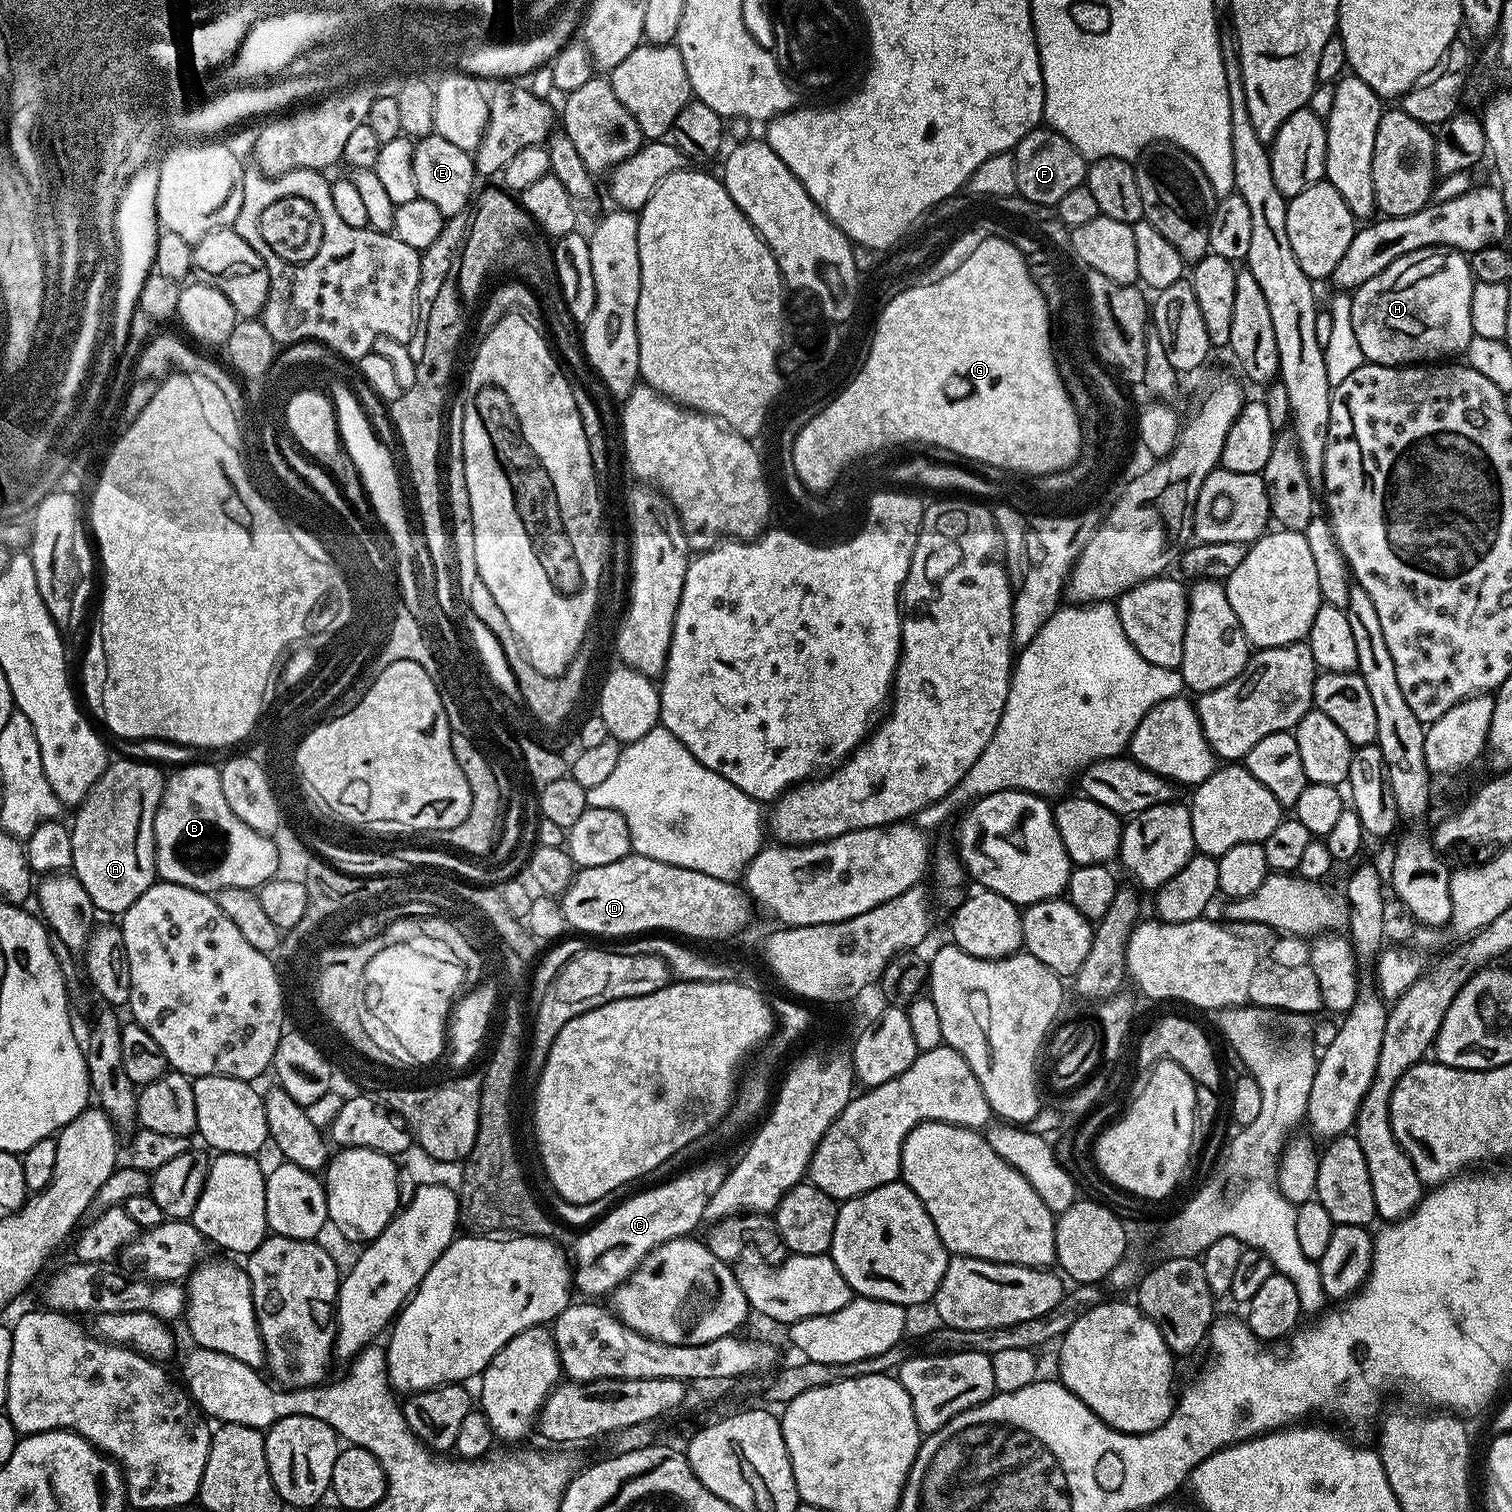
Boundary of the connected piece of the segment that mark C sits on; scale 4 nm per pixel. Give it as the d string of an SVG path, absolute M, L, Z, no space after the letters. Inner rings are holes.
M716 1158L697 1163L687 1170L681 1171L673 1180L660 1184L657 1188L648 1188L629 1200L621 1199L619 1203L608 1209L591 1226L585 1227L576 1240L576 1256L574 1252L574 1284L585 1292L588 1298L604 1298L618 1287L628 1275L644 1261L662 1242L668 1242L679 1236L692 1236L700 1220L705 1219L704 1211L710 1206L710 1198L718 1194L718 1186L722 1186L726 1175L725 1165L720 1165Z

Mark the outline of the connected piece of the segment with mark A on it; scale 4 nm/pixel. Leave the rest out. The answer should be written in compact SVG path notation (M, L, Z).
M135 758L119 759L109 763L108 769L75 809L76 817L70 821L73 840L70 871L82 886L86 886L86 894L90 894L90 902L100 914L123 914L158 880L154 818L158 814L166 776L155 763Z

